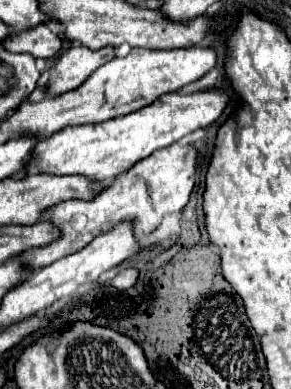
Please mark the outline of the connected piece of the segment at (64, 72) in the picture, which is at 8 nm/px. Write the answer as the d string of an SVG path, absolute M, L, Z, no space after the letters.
M72 46L60 56L58 64L50 70L46 94L64 94L66 90L82 86L82 82L86 82L86 78L110 58L114 58L114 48L110 46L96 52L84 46Z

